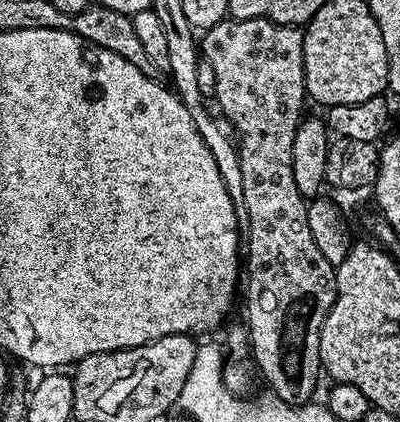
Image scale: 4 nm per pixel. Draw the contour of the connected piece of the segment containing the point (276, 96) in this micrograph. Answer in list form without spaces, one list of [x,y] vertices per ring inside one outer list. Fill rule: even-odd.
[[[268,16],[264,17],[256,17],[255,19],[239,19],[238,21],[232,19],[226,19],[224,21],[220,21],[218,25],[215,27],[211,27],[210,29],[204,30],[203,36],[199,41],[199,48],[201,51],[202,58],[207,63],[211,63],[212,70],[215,71],[215,91],[213,92],[213,97],[215,98],[215,102],[217,101],[217,105],[221,108],[220,116],[224,118],[226,122],[227,120],[233,124],[233,129],[231,128],[232,136],[235,138],[235,144],[237,146],[237,154],[239,155],[239,167],[243,171],[243,203],[245,204],[245,208],[243,210],[243,221],[249,224],[249,262],[244,262],[243,269],[249,272],[249,282],[244,282],[243,285],[243,293],[245,289],[245,317],[244,320],[247,322],[247,345],[251,350],[251,357],[253,353],[253,361],[257,364],[257,369],[259,372],[265,376],[265,381],[270,385],[273,390],[271,390],[272,396],[277,397],[280,401],[284,401],[286,405],[308,405],[310,402],[314,400],[313,392],[317,389],[317,376],[322,376],[323,370],[321,368],[321,356],[319,355],[319,331],[323,327],[323,319],[327,319],[327,315],[331,311],[331,307],[335,303],[335,299],[337,298],[337,275],[335,272],[335,266],[331,263],[327,263],[327,258],[324,257],[322,253],[319,251],[319,247],[315,243],[315,239],[311,235],[311,226],[307,224],[307,211],[309,210],[309,206],[307,204],[307,198],[303,196],[303,194],[299,191],[299,187],[295,187],[295,174],[291,171],[291,147],[295,143],[295,131],[301,126],[301,122],[303,120],[303,112],[301,113],[301,108],[304,107],[305,101],[307,102],[307,94],[305,91],[305,68],[303,67],[303,39],[305,38],[304,32],[298,26],[295,25],[280,25],[279,23],[275,23],[274,21],[270,21]]]

